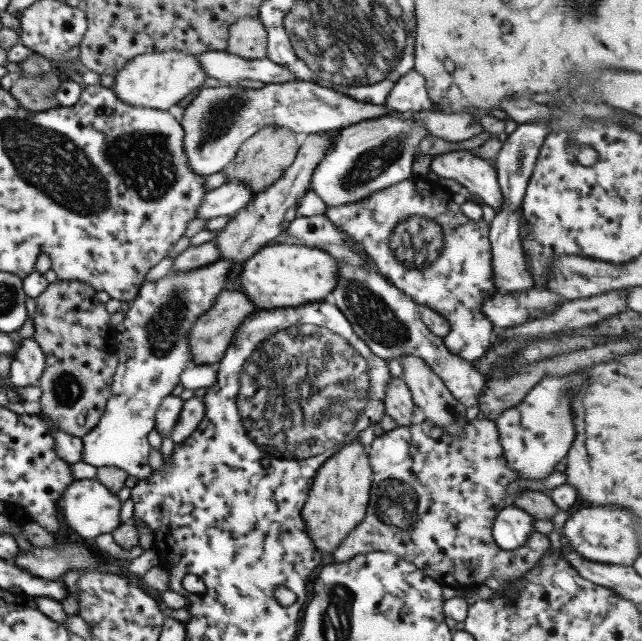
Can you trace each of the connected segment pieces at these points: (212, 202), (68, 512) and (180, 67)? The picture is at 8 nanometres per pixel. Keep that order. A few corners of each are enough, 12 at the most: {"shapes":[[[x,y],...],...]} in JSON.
{"shapes":[[[229,181],[204,193],[195,219],[236,215],[254,198]],[[95,476],[73,479],[58,507],[85,540],[121,523],[121,502]],[[177,50],[125,61],[110,89],[129,106],[167,111],[206,77]]]}

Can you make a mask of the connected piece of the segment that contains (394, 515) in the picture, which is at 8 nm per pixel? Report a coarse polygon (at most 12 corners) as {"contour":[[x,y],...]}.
{"contour":[[493,421],[367,448],[363,520],[333,562],[389,552],[441,587],[525,576],[492,537],[517,473]]}

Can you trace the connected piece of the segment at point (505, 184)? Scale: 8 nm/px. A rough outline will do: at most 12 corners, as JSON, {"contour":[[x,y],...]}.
{"contour":[[517,123],[494,158],[502,204],[488,225],[499,294],[533,287],[521,206],[549,130]]}

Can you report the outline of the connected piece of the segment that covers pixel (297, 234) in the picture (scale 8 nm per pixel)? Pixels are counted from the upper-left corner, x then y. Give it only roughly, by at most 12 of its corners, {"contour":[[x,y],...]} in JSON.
{"contour":[[323,214],[296,217],[284,232],[299,246],[341,245],[349,237]]}

